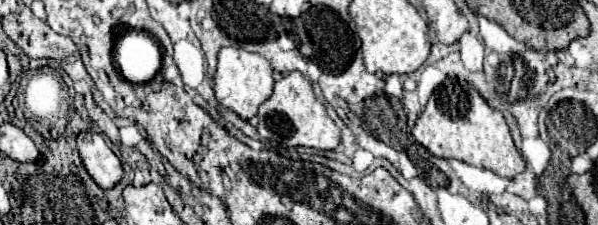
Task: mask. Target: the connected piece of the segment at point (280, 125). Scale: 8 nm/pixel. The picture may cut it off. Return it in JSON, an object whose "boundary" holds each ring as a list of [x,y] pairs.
{"boundary":[[[292,71],[274,83],[274,93],[266,99],[258,109],[258,133],[262,139],[270,139],[276,143],[292,145],[292,147],[314,147],[320,151],[336,149],[340,143],[340,129],[328,117],[326,107],[314,97],[310,81],[302,77],[302,73]]]}

